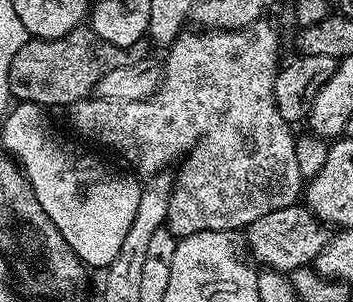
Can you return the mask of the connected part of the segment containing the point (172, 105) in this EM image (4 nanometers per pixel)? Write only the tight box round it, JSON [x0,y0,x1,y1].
[69,18,305,238]

